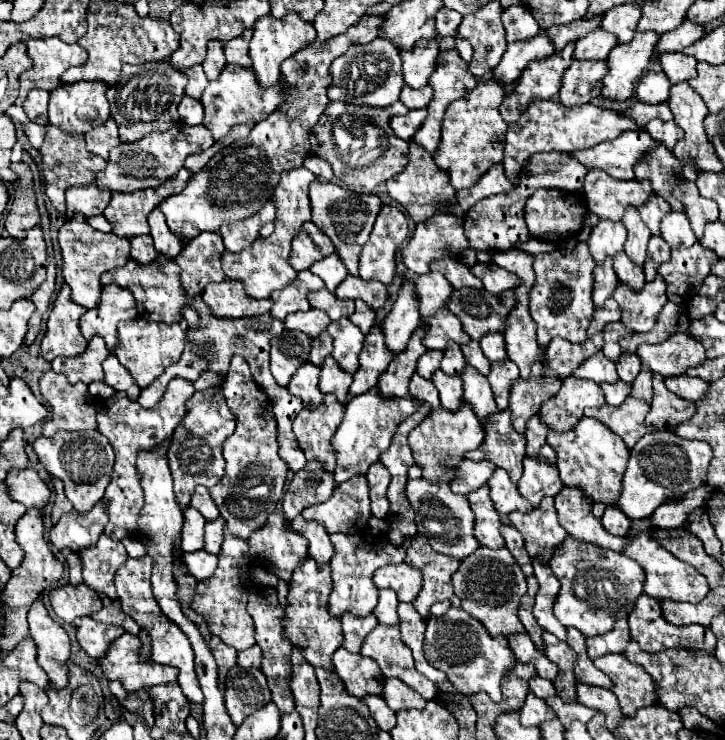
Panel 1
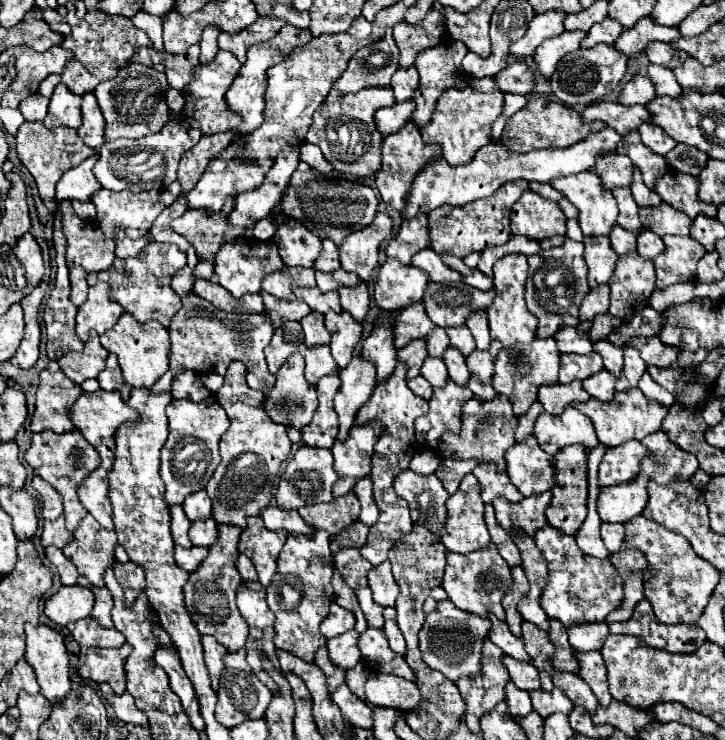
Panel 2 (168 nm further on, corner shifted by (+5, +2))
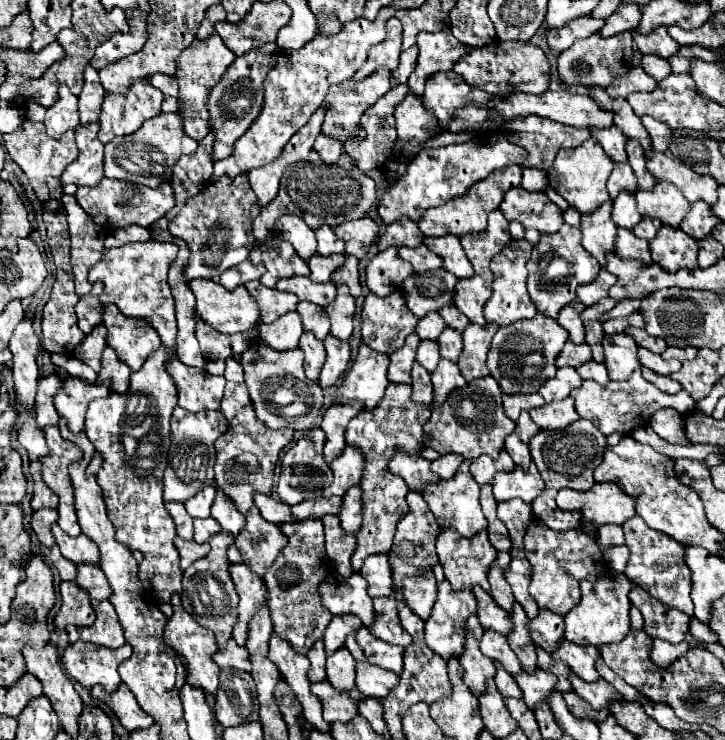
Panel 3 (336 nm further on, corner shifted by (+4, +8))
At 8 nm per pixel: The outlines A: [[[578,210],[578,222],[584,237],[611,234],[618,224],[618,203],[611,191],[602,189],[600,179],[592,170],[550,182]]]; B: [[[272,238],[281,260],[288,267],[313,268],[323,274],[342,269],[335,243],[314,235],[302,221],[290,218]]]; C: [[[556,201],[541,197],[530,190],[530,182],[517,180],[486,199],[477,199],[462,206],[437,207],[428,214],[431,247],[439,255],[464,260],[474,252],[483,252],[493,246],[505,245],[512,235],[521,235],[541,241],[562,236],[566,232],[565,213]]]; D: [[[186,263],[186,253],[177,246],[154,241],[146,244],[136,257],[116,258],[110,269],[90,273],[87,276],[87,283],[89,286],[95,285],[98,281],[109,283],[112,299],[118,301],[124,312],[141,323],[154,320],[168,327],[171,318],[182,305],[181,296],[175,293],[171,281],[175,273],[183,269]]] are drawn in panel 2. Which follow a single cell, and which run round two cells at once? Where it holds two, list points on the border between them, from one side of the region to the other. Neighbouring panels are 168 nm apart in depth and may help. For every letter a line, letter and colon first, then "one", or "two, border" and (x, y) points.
A: one
B: two, border (323, 239), (321, 241), (321, 249), (314, 259), (312, 267)
C: two, border (529, 190), (525, 190), (518, 197), (509, 213), (509, 230), (512, 234)
D: one

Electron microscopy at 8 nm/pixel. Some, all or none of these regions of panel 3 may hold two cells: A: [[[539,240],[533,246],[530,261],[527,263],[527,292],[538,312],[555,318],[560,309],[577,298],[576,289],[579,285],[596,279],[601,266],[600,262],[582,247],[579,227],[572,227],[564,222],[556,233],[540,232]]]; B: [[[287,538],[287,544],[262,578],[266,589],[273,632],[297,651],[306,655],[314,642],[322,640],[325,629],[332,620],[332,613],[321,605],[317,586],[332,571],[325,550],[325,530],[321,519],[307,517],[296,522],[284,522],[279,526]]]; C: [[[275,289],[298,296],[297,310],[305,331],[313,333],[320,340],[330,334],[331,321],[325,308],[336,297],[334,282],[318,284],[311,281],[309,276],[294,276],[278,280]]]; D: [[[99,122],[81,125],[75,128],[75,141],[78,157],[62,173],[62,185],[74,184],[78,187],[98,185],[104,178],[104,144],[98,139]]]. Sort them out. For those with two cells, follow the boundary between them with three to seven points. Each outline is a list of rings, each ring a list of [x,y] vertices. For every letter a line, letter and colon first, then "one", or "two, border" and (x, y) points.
A: one
B: one
C: two, border (299, 302), (306, 300), (325, 307)
D: one

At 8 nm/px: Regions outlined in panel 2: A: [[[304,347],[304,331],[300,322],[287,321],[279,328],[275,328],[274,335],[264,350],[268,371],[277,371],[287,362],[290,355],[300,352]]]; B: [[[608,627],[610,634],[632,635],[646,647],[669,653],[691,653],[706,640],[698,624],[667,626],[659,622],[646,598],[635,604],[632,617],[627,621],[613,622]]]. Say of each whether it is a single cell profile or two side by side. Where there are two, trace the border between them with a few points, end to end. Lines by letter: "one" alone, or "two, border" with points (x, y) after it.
A: one
B: one

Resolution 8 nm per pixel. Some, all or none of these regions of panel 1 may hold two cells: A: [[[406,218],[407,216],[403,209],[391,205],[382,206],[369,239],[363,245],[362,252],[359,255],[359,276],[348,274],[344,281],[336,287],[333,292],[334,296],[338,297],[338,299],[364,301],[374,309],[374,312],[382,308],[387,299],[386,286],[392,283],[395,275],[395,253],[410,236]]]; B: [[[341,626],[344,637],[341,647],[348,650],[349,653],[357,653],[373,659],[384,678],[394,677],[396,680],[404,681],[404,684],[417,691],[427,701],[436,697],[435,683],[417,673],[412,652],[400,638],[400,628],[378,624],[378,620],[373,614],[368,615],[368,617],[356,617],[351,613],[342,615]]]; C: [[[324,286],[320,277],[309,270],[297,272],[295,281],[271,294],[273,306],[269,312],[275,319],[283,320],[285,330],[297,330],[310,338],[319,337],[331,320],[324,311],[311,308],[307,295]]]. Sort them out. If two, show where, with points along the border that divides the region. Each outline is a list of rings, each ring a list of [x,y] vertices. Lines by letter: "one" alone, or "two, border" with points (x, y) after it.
A: two, border (359, 277), (379, 280), (385, 286)
B: two, border (379, 624), (363, 640), (360, 648), (361, 653)
C: two, border (310, 307), (308, 310), (291, 312), (283, 320)

